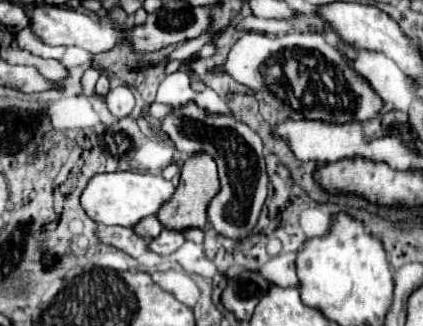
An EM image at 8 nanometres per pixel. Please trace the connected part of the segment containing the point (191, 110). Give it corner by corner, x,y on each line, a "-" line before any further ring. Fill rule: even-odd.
195,103
181,105
177,113
163,119
163,131
173,139
175,147
181,153
197,153
205,149
213,155
221,179
221,191
217,193
217,197
213,197
207,213
213,229
229,239
241,239
249,235
257,223
269,187
261,137
251,127
239,123
233,117
227,117
223,113
207,115

